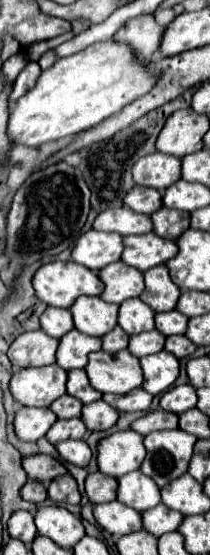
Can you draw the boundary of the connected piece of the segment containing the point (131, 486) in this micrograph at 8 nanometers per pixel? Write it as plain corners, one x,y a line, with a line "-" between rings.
134,470
118,478
118,500
138,512
144,512
160,504
160,490
154,480
148,480
140,470

